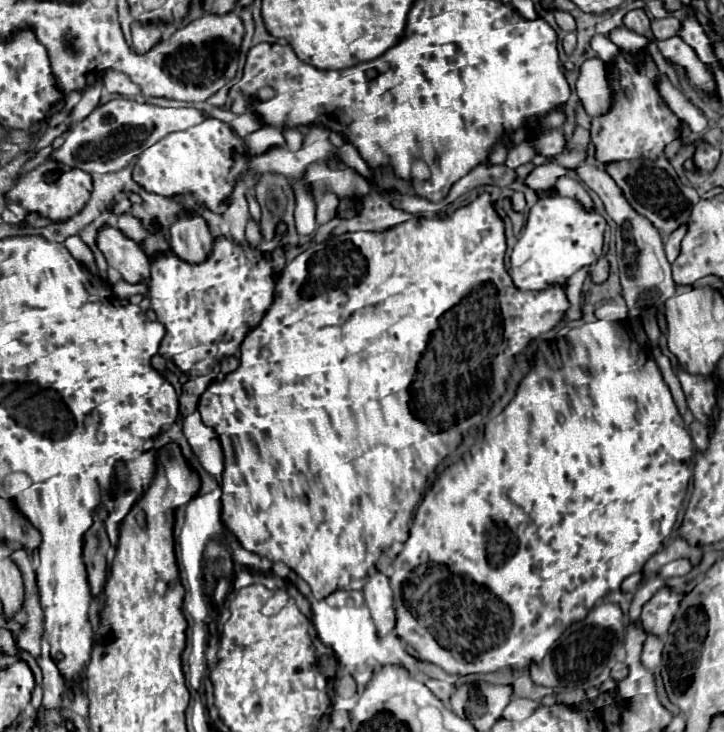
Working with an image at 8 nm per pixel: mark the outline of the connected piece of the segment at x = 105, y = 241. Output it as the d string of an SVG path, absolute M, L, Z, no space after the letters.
M103 224L97 232L97 246L103 252L109 268L119 270L127 282L149 282L149 256L117 226Z

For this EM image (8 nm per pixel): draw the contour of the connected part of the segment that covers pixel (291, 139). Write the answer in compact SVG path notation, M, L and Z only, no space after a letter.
M285 130L285 146L289 150L299 150L303 144L303 134L299 130Z

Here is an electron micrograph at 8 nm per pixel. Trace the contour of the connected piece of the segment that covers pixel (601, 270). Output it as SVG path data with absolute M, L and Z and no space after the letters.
M599 258L599 260L597 260L597 264L593 264L593 266L591 266L589 276L591 276L591 280L593 280L595 284L605 282L605 280L607 280L607 276L609 276L609 262L607 262L607 258Z

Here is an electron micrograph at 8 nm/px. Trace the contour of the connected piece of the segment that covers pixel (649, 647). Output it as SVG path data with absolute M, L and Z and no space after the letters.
M649 634L647 640L643 642L643 656L641 656L641 662L645 664L645 668L649 668L649 670L657 668L657 664L661 662L661 652L663 652L661 638Z

